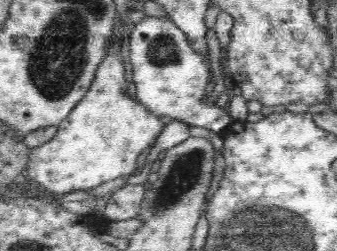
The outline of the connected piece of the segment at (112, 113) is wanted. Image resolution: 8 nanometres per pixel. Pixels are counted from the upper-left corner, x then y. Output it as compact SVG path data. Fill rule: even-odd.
M128 20L115 22L109 49L84 98L61 120L54 138L30 152L25 166L29 178L56 195L90 190L103 182L131 175L139 167L136 164L138 156L156 144L156 137L166 124L165 119L127 94L120 37L122 27L116 27L124 24L128 24Z

